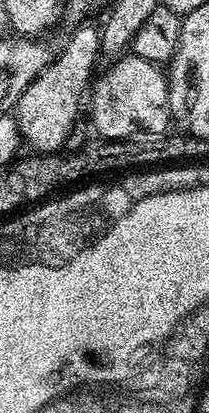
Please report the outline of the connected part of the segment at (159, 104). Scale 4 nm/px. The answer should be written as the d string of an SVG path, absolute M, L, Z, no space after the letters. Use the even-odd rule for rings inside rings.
M133 53L124 54L112 63L115 64L94 80L89 91L94 134L104 139L130 139L140 133L151 137L164 134L172 122L171 110L167 107L166 74L156 64Z

